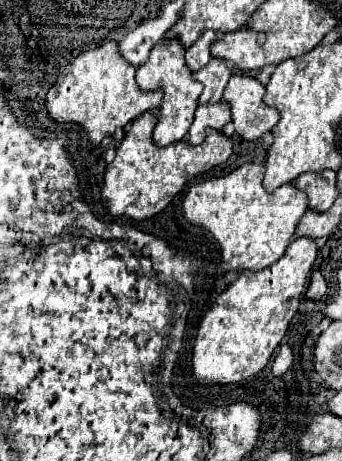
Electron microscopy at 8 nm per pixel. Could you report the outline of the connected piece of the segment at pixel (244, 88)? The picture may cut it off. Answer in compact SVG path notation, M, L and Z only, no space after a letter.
M233 74L223 92L223 100L231 104L235 132L245 140L261 138L281 118L275 108L269 108L263 102L263 96L265 86L249 74Z

